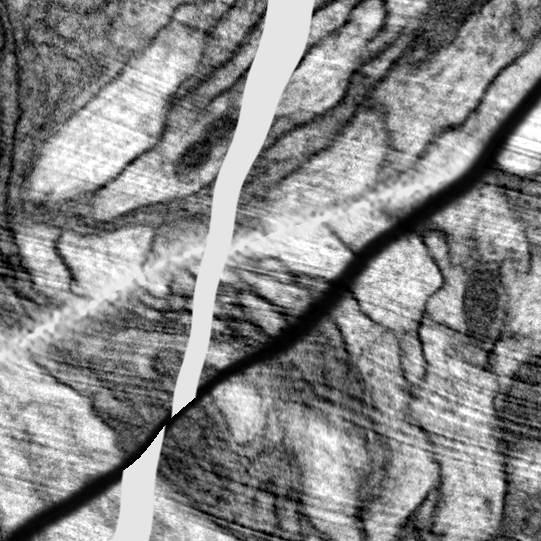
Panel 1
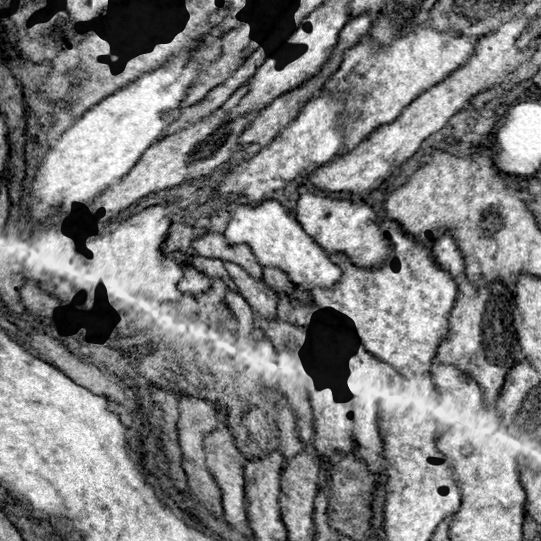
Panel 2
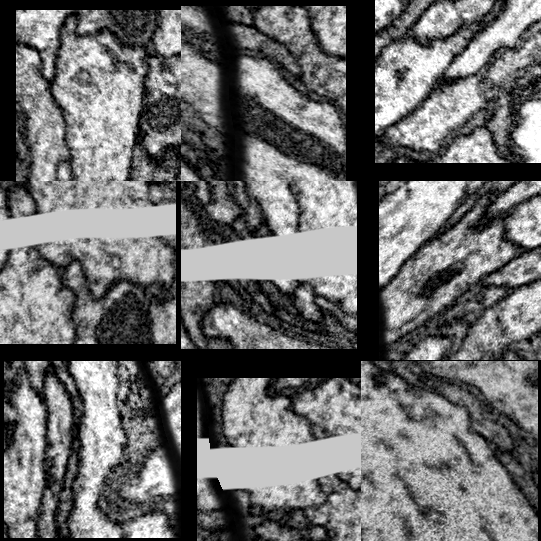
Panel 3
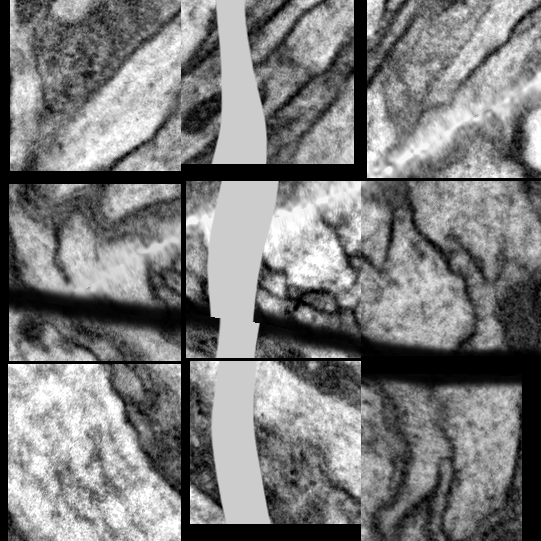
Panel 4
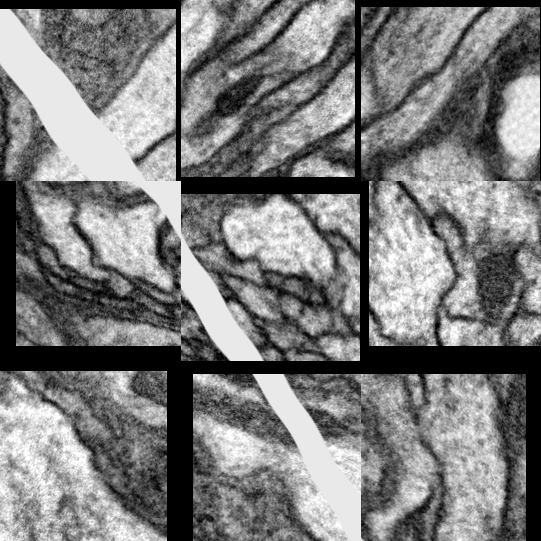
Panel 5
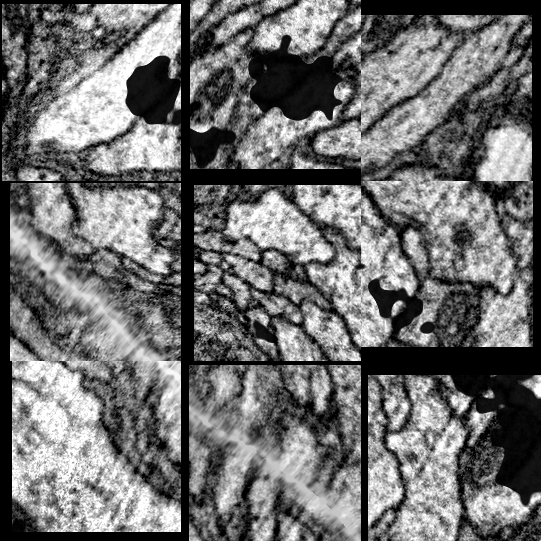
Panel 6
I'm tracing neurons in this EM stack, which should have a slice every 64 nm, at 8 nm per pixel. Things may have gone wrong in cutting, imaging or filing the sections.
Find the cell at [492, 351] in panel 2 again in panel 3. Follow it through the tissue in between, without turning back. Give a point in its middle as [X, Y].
[114, 332]

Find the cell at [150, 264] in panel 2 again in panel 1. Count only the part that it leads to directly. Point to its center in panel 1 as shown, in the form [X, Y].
[109, 267]

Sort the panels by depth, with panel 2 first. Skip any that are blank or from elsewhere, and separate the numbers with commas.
2, 6, 1, 5, 4, 3

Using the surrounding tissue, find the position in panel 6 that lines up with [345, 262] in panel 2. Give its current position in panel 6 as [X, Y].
[340, 242]

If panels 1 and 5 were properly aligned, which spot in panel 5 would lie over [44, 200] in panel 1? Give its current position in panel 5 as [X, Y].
[58, 181]

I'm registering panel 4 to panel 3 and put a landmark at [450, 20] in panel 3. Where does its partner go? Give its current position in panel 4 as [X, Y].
[441, 22]

